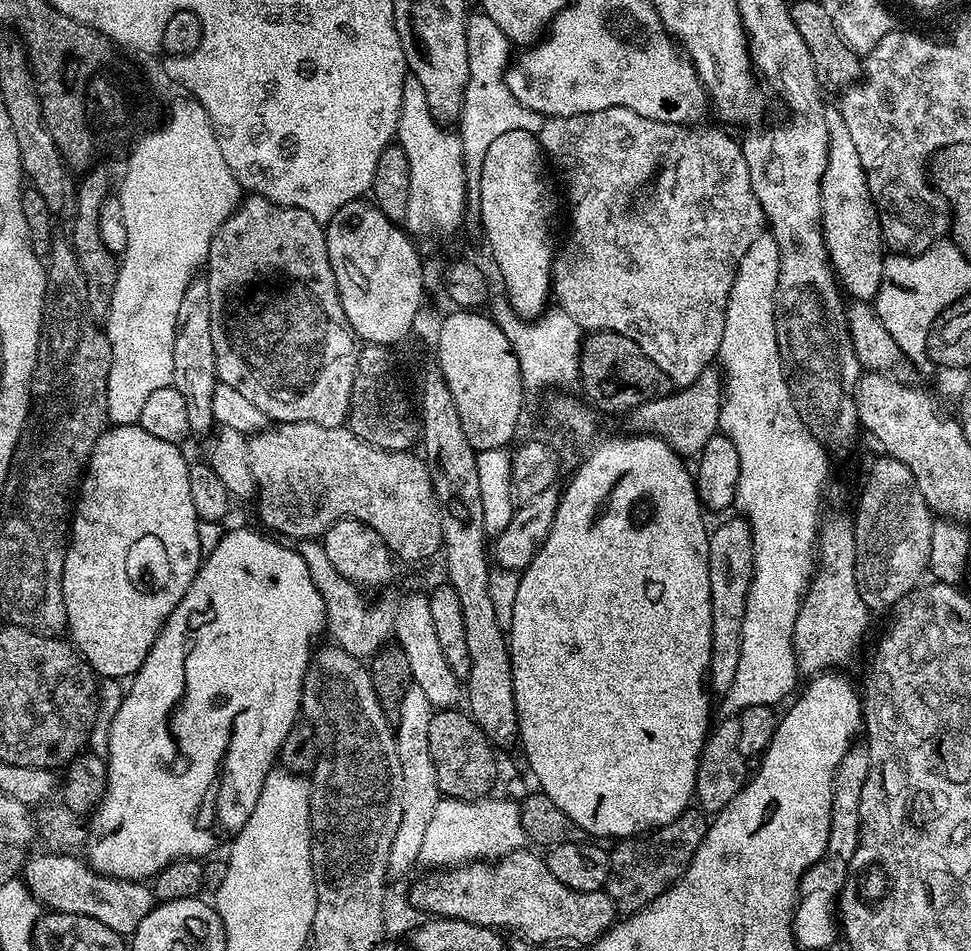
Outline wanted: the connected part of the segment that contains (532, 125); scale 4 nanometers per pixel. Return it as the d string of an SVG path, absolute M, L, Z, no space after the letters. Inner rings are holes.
M477 14L469 15L466 23L466 50L468 51L468 61L470 62L470 78L466 86L464 95L464 108L460 112L458 129L458 145L464 158L464 171L466 173L466 184L469 189L476 190L480 186L480 171L482 162L486 158L486 150L490 150L490 142L498 138L498 134L506 134L506 130L518 130L525 128L527 132L536 132L542 120L532 109L521 104L512 104L512 100L517 96L513 89L508 89L509 81L506 76L480 76L480 48L510 48L510 41L502 30L489 16ZM480 80L488 80L488 84L480 84Z

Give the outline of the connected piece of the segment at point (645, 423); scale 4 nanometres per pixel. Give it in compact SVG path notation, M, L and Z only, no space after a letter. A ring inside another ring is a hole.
M705 370L695 382L673 390L669 396L632 408L623 417L624 432L627 435L653 437L665 442L681 458L695 457L711 436L717 433L721 399L717 381L715 384L711 371Z

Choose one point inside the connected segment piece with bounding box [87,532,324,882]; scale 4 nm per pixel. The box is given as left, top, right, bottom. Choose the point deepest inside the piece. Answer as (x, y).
(189, 747)

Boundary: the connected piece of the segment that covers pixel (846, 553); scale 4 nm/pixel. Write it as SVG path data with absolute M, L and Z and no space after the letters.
M856 526L818 528L814 539L816 573L811 573L800 598L798 618L794 622L792 651L796 654L797 673L815 678L829 670L840 670L856 656L868 632L870 609L862 602L856 585Z

